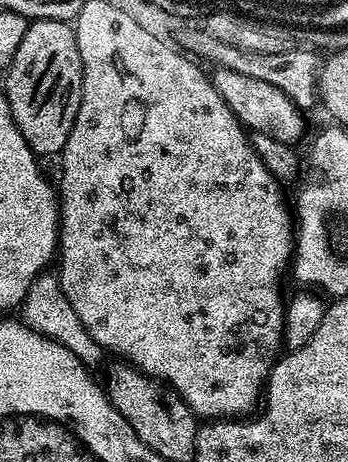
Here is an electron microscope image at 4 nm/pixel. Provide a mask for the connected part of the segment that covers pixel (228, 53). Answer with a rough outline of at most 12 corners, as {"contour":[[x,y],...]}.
{"contour":[[199,25],[178,46],[213,67],[266,80],[295,106],[317,105],[315,49],[269,54],[225,44]]}

